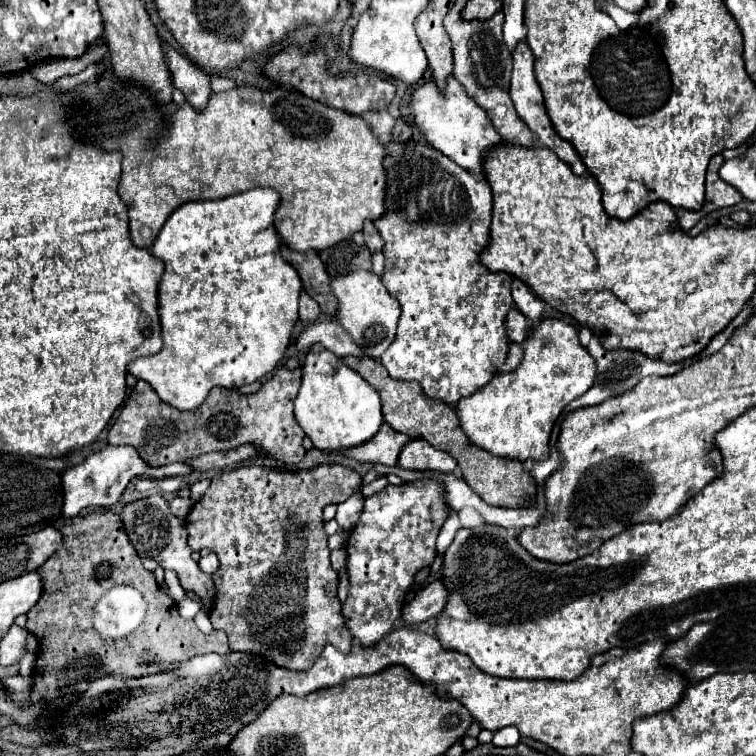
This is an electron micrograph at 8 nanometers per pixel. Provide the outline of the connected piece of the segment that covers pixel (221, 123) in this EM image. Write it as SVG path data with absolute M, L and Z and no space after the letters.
M114 76L82 84L74 94L80 98L76 116L78 134L96 146L100 144L106 150L120 150L124 154L120 198L128 206L132 242L140 248L154 244L166 218L178 206L192 200L224 198L254 186L270 186L282 194L276 228L284 244L292 250L326 250L360 232L364 220L378 220L384 214L386 168L382 162L386 148L372 134L364 116L324 106L282 88L262 92L254 86L240 86L212 94L206 112L196 112L190 104L170 104L170 118L166 120L162 120L162 112L154 108L148 92L132 84L120 84Z

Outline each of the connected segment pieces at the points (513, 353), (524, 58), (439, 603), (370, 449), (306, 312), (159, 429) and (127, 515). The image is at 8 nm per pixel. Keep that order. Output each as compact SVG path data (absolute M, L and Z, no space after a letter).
M510 344L510 356L504 360L504 364L498 368L498 372L512 372L522 362L522 348L518 344Z
M518 42L518 46L514 48L512 52L512 58L514 58L514 72L512 72L512 84L510 84L510 98L514 102L514 108L518 112L518 116L526 122L526 126L534 132L534 136L538 138L538 146L544 146L544 148L550 148L560 160L564 160L574 174L584 174L586 172L586 166L582 164L580 156L574 152L572 144L566 142L564 138L560 138L556 134L556 130L552 128L552 122L544 110L544 100L542 100L542 92L540 92L540 86L536 82L536 76L534 76L534 58L532 58L532 50L528 48L526 42Z
M434 580L426 588L418 590L416 596L406 604L402 612L402 620L424 622L444 610L446 598L448 598L448 588L442 584L442 580Z
M382 424L382 428L378 430L378 436L374 436L374 440L368 440L366 444L360 444L358 448L346 450L344 454L348 458L354 458L358 462L380 462L386 466L396 466L398 464L398 456L402 452L402 448L408 444L410 436L394 432L388 424Z
M302 292L300 296L300 320L302 322L316 322L320 314L318 302L314 302L314 298L310 298L306 292Z
M280 366L256 394L244 396L236 390L218 386L210 390L208 398L198 410L178 412L176 408L166 406L166 402L158 398L150 384L138 380L108 432L108 444L134 446L150 466L186 462L200 454L232 450L242 444L254 444L260 448L262 458L272 458L282 464L298 464L306 454L302 446L304 432L294 418L294 400L298 396L300 384L302 366L296 370Z
M150 496L144 500L136 500L132 504L126 504L126 508L122 510L122 522L124 522L124 528L130 536L130 542L136 548L138 556L140 558L152 558L162 568L172 568L178 574L178 580L180 580L184 592L198 596L202 602L202 608L206 612L210 612L214 606L214 598L216 598L212 576L204 574L200 570L198 562L192 560L192 556L190 556L192 550L188 548L188 532L186 532L184 520L176 518L170 512L168 502L162 496Z

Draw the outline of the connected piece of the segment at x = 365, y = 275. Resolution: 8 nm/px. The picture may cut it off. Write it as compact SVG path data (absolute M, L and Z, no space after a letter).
M356 270L348 276L334 278L332 292L340 302L336 320L354 336L354 342L364 348L366 356L380 358L392 344L400 318L400 304L388 296L388 290L382 286L380 276L368 270Z

